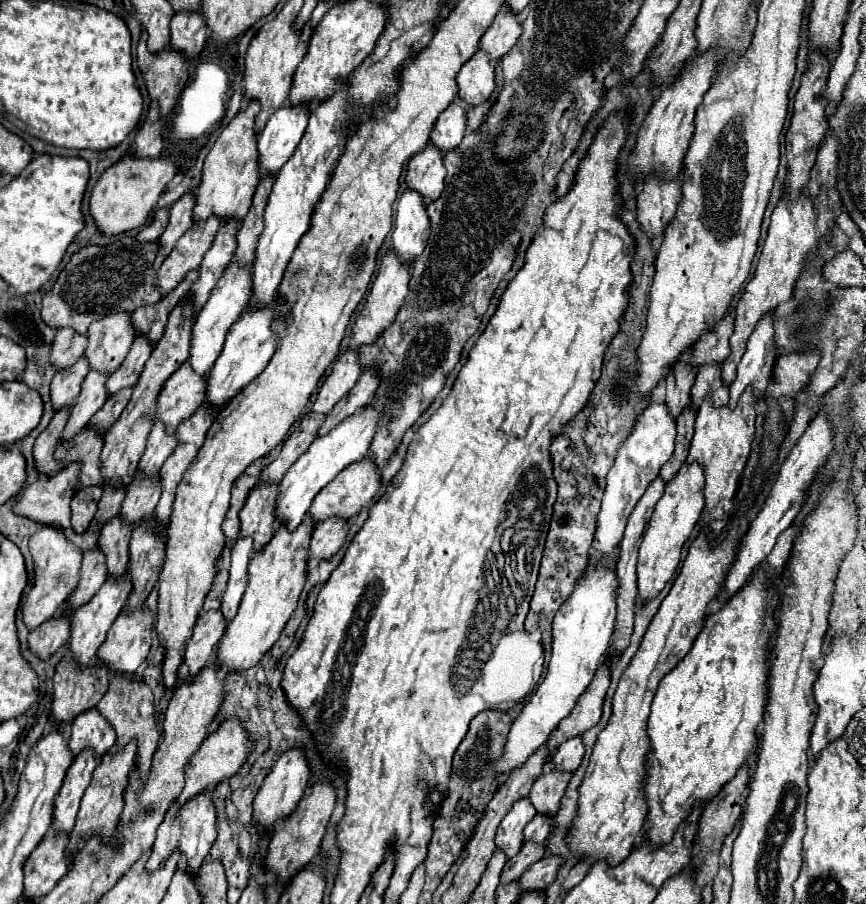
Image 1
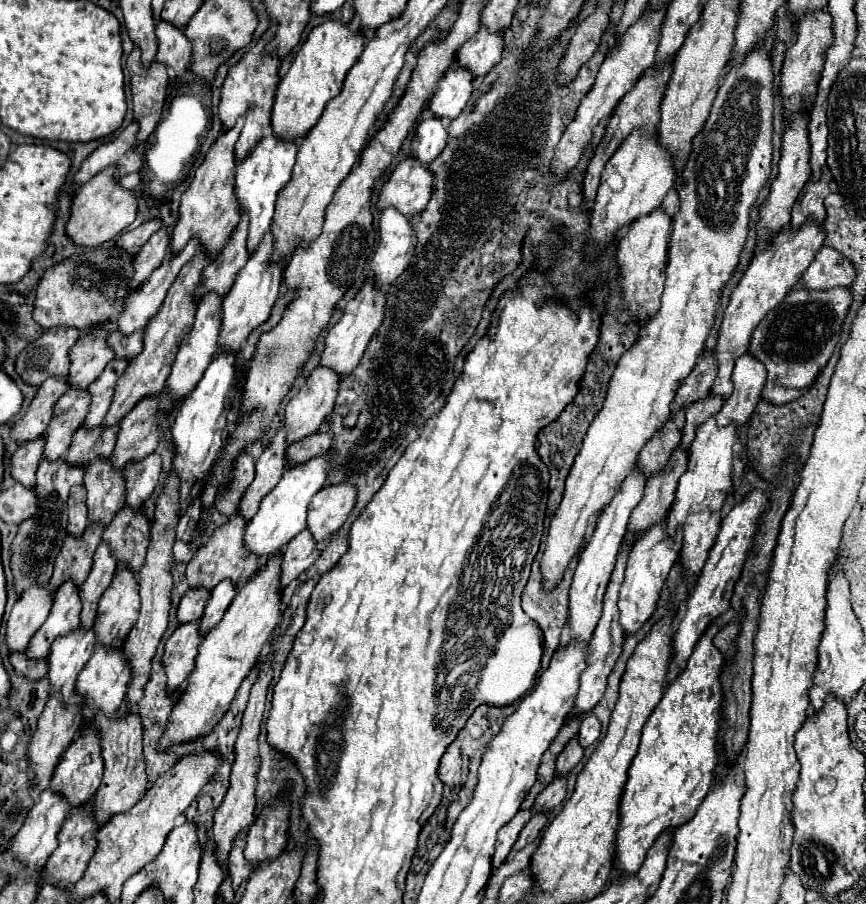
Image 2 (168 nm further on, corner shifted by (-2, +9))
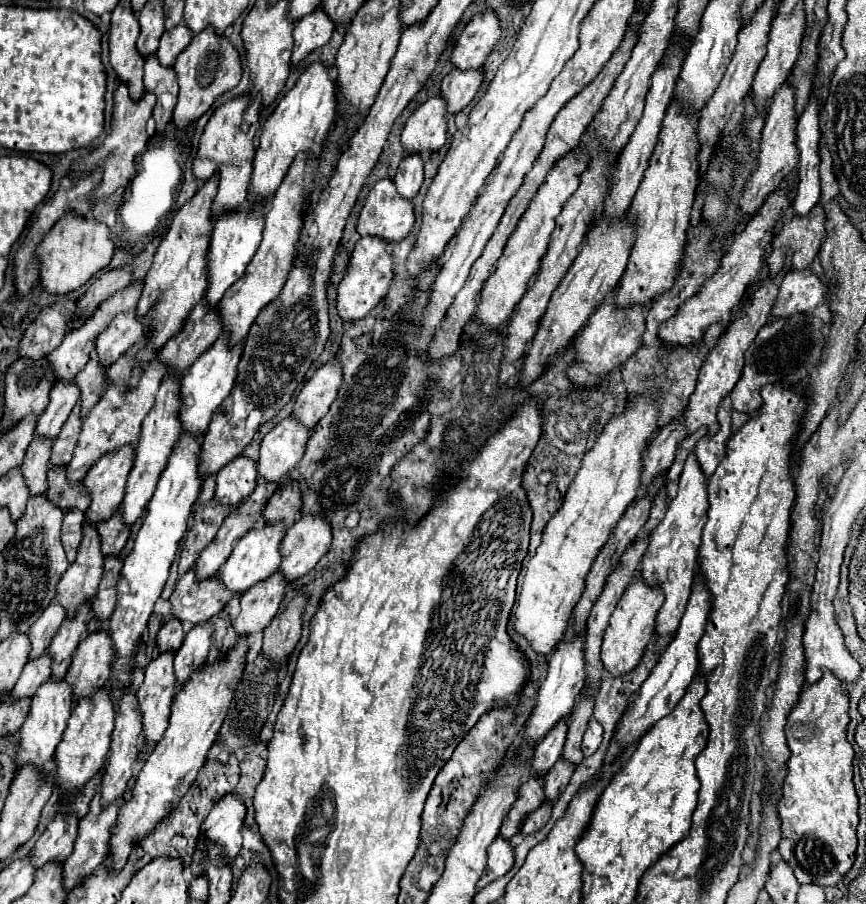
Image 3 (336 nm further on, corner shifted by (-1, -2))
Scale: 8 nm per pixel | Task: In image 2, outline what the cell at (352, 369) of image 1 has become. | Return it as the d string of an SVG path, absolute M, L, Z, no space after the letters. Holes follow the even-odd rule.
M317 367L299 389L299 393L287 403L283 415L283 429L287 433L287 445L317 433L335 405L339 389L339 377L331 369Z

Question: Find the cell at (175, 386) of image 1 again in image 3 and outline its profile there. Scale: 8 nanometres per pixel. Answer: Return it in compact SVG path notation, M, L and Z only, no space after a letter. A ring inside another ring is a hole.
M128 444L126 448L118 448L118 452L108 452L102 456L86 474L86 488L92 494L92 504L86 510L86 518L100 522L108 520L112 512L122 504L122 492L126 492L126 480L130 474L130 464L134 464L134 446Z

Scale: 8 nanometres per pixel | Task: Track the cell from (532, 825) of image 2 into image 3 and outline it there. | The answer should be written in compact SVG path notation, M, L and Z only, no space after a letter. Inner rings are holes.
M544 802L538 810L534 810L534 812L526 818L526 822L524 822L524 826L522 826L520 836L522 836L522 838L526 838L526 836L530 836L530 834L538 832L540 828L544 828L544 826L546 826L546 822L550 820L550 814L552 814L552 804L550 804L550 802Z

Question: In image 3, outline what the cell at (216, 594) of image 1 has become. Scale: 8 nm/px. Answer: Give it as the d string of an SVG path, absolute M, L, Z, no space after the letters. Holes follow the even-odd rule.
M168 620L156 638L160 652L168 652L168 650L178 650L184 642L184 630L182 630L182 622L180 620Z

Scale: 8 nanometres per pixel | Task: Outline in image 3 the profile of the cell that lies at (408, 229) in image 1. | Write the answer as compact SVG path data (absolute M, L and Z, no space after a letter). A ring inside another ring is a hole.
M366 236L360 238L354 252L350 266L338 284L338 314L344 320L360 320L370 314L372 308L376 308L386 296L392 280L394 280L394 260L390 254L390 242L384 242L382 238L376 236Z

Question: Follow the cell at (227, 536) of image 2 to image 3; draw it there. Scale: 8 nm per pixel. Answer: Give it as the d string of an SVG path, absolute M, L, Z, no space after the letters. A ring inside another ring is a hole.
M190 568L180 576L176 590L170 596L170 604L174 618L198 624L216 616L230 598L234 598L234 592L226 592L218 576L212 576L210 580L198 580L194 568Z

